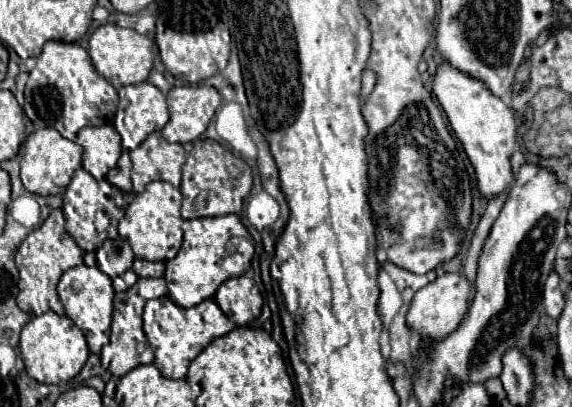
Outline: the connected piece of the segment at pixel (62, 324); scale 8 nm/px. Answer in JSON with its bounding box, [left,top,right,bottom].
[20,311,90,383]

